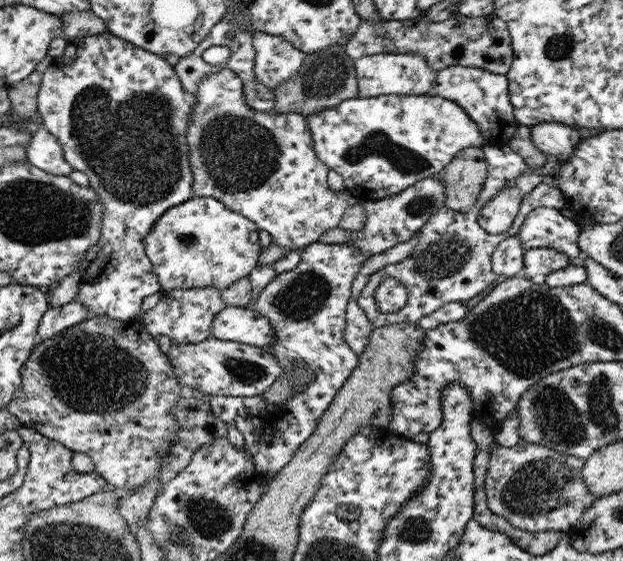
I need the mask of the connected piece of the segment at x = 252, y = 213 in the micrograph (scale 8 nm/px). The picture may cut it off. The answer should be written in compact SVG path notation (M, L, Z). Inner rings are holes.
M230 69L204 75L198 81L198 93L192 100L192 117L188 123L188 158L193 175L193 197L215 198L233 212L256 223L259 230L266 230L271 243L290 251L318 243L320 236L338 226L350 205L357 200L348 192L329 190L329 168L316 156L314 140L307 118L298 113L264 113L254 111L244 99L242 79Z

